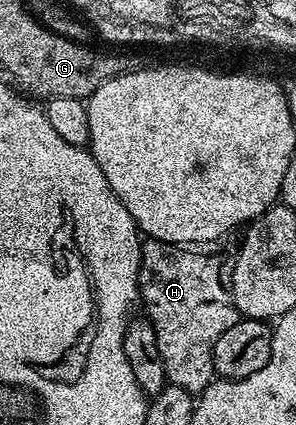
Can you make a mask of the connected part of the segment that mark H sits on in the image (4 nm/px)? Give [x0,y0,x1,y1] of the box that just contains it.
[138,239,239,394]

